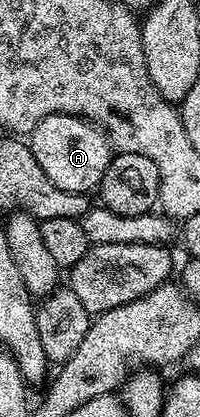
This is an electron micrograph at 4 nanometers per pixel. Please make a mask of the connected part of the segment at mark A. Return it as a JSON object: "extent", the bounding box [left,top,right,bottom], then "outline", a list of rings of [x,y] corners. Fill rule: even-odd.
{"extent":[27,114,109,194],"outline":[[[73,114],[47,116],[28,135],[27,145],[35,160],[39,160],[39,168],[43,168],[43,172],[51,176],[51,181],[67,192],[89,194],[96,191],[109,167],[109,137],[88,118],[77,118]]]}

